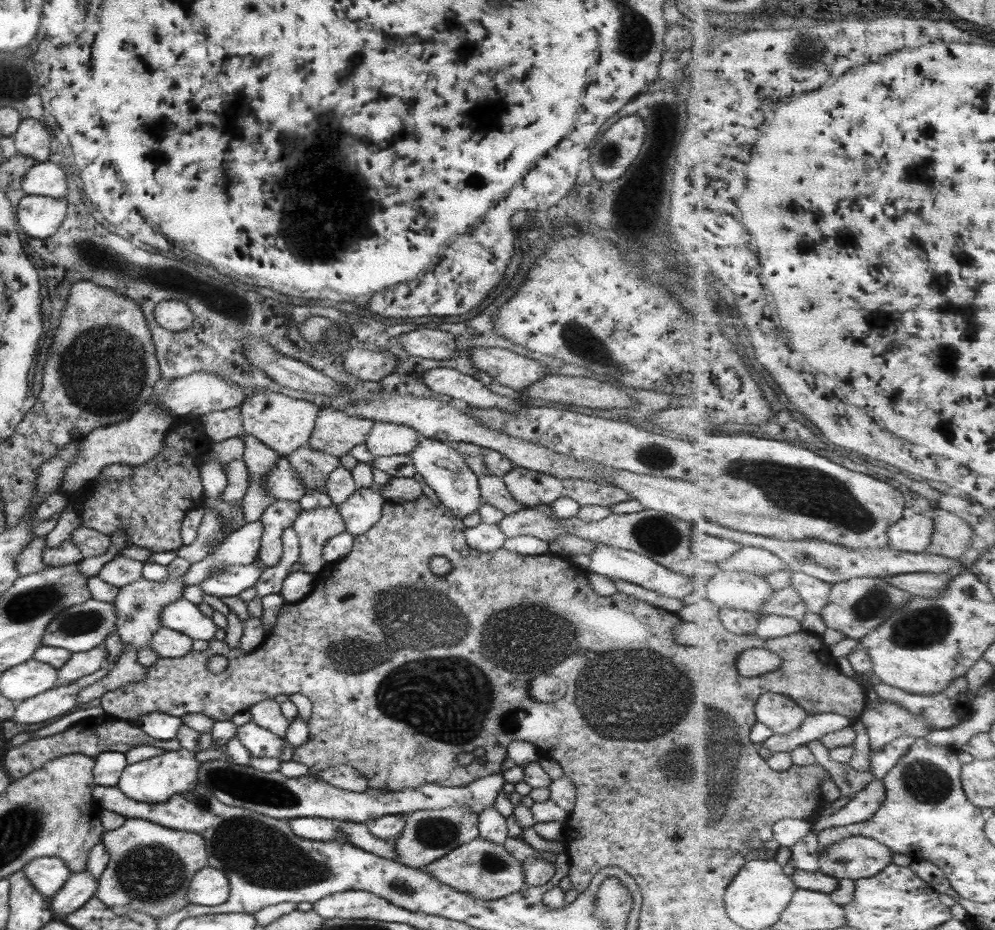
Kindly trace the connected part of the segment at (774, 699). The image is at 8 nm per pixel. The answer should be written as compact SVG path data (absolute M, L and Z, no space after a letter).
M775 692L760 696L756 715L761 724L766 724L777 734L789 734L799 730L808 712L791 697Z

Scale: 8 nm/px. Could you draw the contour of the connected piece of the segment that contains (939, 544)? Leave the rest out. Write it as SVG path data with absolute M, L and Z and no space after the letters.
M935 507L930 512L936 522L929 553L959 559L969 550L974 530L954 512Z

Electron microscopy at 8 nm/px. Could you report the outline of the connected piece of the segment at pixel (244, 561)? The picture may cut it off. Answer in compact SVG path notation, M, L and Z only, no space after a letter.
M258 520L231 531L203 560L191 563L180 581L197 586L220 566L251 565L258 556L261 531Z

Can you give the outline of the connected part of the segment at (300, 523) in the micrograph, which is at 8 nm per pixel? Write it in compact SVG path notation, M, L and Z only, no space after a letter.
M333 505L301 511L290 527L296 532L300 548L297 563L306 573L317 573L326 565L321 549L329 538L344 531L343 520Z

